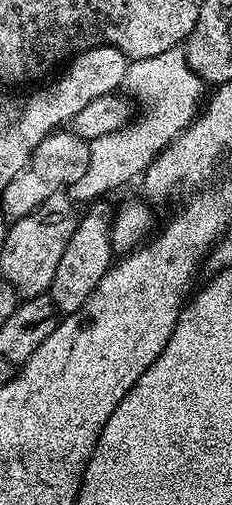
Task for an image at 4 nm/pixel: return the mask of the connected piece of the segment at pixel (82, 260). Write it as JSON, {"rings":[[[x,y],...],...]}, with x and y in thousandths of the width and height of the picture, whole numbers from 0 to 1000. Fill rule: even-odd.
{"rings":[[[409,400],[366,424],[341,428],[341,446],[315,455],[315,471],[297,471],[297,487],[280,487],[280,503],[263,503],[263,519],[246,525],[246,543],[228,543],[228,558],[211,572],[211,584],[241,620],[272,626],[306,626],[418,574],[435,550],[487,521],[487,493],[478,487],[478,438],[487,412],[444,404],[461,400]],[[483,507],[483,509],[478,509]]]}

